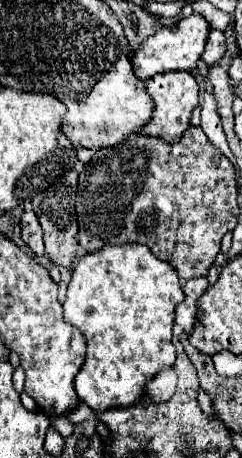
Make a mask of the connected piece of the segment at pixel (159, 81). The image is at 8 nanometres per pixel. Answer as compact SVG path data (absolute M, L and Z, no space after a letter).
M172 71L168 75L150 77L146 83L146 89L156 103L156 111L154 111L150 123L140 129L140 133L152 135L152 137L162 137L162 139L168 139L168 143L170 141L174 143L176 139L180 139L182 131L188 127L190 113L198 105L198 83L196 83L196 79L188 71Z

